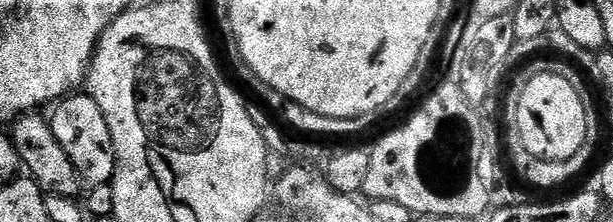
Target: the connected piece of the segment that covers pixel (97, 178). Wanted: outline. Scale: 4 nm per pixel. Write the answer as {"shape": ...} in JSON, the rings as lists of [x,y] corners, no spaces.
{"shape":[[[76,92],[62,99],[51,112],[49,121],[53,136],[72,161],[82,185],[87,188],[108,185],[115,176],[115,149],[109,124],[105,124],[105,116],[101,108],[97,108],[97,100],[93,100],[90,93]]]}

